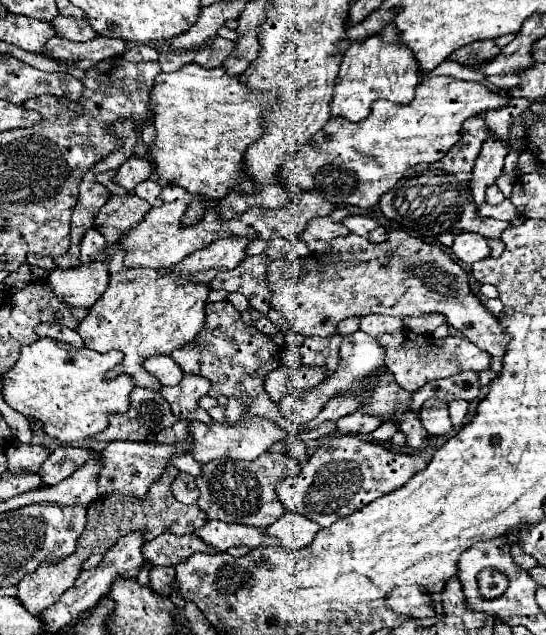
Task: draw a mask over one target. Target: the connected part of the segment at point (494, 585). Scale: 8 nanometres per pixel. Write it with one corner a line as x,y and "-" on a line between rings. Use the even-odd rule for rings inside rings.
483,570
479,576
479,590
483,598
497,598
507,588
507,578
499,570

